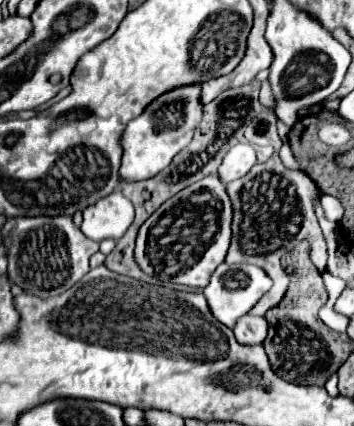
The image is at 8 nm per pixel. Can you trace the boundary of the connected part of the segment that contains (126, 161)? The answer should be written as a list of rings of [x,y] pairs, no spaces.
[[[198,84],[176,88],[156,98],[138,118],[128,122],[122,134],[124,156],[120,168],[120,182],[138,182],[152,178],[154,174],[162,172],[172,162],[172,158],[190,144],[194,128],[202,120],[202,104],[198,102],[198,94]]]

